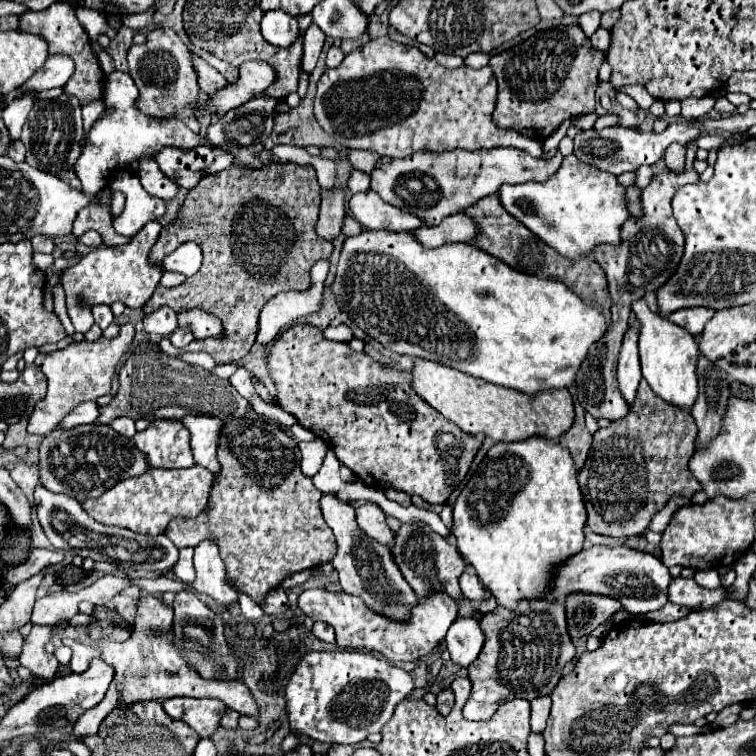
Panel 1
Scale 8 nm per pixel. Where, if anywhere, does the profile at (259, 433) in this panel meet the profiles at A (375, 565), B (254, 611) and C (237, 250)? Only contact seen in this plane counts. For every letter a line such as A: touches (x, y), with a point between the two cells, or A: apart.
A: touches (328, 526)
B: touches (248, 596)
C: apart

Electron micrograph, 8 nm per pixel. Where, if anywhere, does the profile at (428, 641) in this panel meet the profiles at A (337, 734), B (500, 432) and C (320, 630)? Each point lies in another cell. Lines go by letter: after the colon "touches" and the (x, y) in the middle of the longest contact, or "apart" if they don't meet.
A: touches (370, 652)
B: apart
C: touches (330, 626)

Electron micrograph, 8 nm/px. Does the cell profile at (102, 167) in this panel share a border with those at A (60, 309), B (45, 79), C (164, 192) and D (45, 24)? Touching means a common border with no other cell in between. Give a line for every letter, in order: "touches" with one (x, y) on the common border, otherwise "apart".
A: apart
B: apart
C: touches (145, 155)
D: touches (104, 87)

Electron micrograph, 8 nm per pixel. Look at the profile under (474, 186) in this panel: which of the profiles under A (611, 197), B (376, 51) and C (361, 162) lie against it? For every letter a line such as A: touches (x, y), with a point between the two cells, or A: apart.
A: touches (533, 180)
B: touches (468, 150)
C: touches (374, 165)

